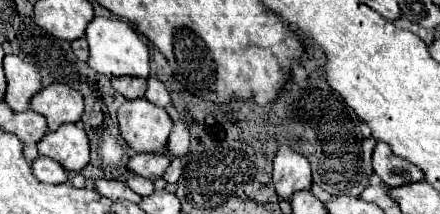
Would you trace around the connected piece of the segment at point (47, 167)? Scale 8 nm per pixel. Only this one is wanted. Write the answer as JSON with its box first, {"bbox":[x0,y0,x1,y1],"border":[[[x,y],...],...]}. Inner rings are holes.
{"bbox":[32,157,68,183],"border":[[[38,157],[32,163],[32,171],[44,183],[66,183],[68,181],[66,169],[60,163],[56,163],[54,159],[48,159],[48,157]]]}

